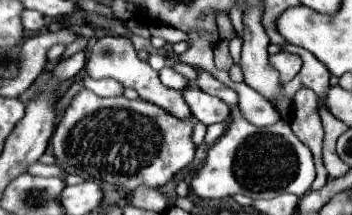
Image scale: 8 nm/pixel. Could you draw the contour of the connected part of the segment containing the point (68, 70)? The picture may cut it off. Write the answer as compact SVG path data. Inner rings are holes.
M76 53L76 55L72 55L72 57L64 59L64 61L60 61L58 67L56 67L56 73L58 73L58 77L62 77L62 79L66 81L66 79L76 77L76 75L84 69L84 65L86 65L84 53Z

